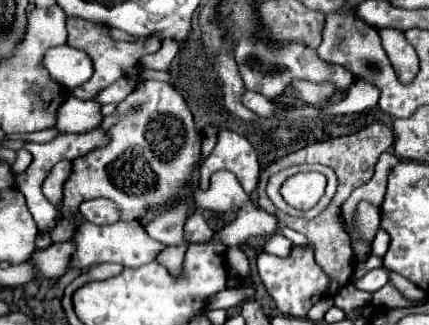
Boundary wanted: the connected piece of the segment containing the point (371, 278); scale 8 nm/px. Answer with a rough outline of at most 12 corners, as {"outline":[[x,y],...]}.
{"outline":[[383,265],[369,271],[355,287],[369,291],[381,289],[385,285]]}

